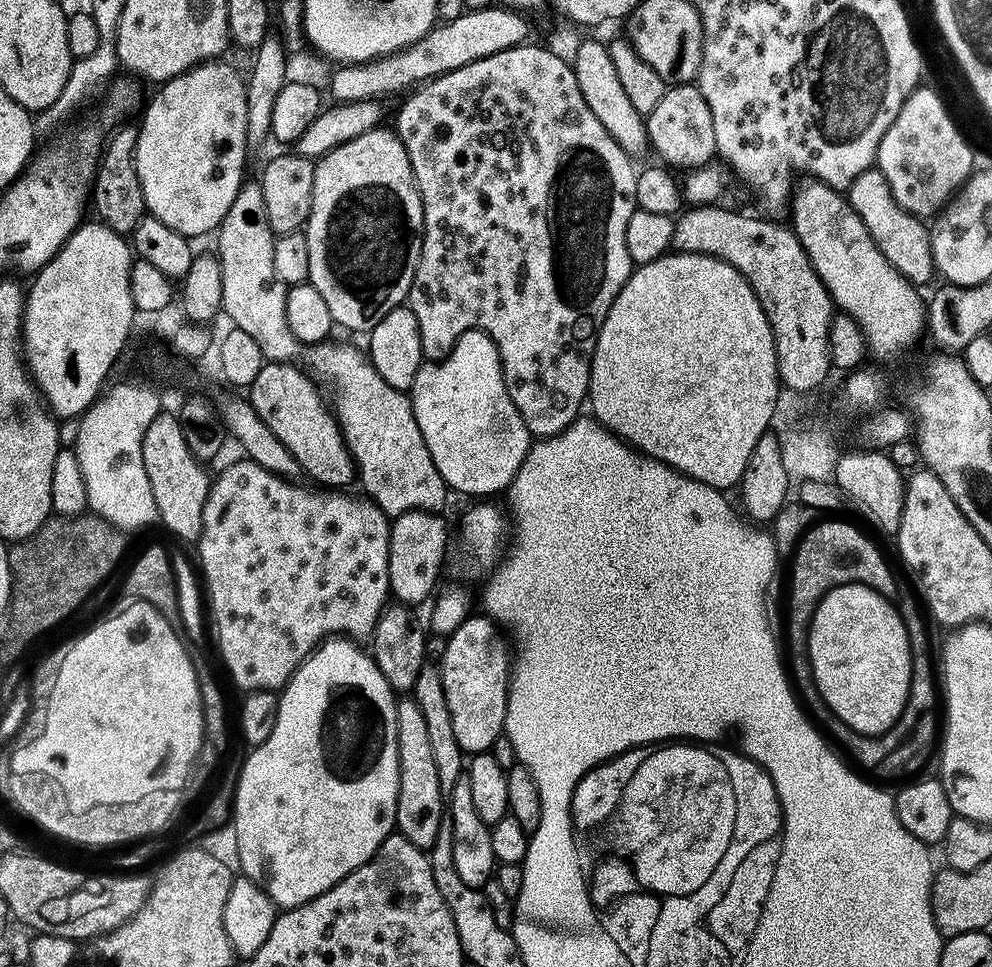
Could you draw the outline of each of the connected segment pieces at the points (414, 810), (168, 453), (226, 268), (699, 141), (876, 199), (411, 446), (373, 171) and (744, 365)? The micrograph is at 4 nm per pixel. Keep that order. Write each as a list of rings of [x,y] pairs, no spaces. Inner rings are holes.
[[[400,698],[396,700],[396,741],[398,742],[398,798],[396,799],[395,831],[399,833],[399,835],[404,836],[410,842],[414,842],[414,846],[418,846],[425,850],[431,850],[434,846],[434,838],[438,838],[438,826],[446,814],[446,794],[438,782],[438,766],[434,762],[434,746],[430,746],[430,738],[426,731],[426,722],[422,719],[422,710],[416,705],[415,699]]]
[[[168,410],[161,411],[146,429],[142,439],[142,461],[154,494],[156,515],[176,536],[195,541],[202,530],[202,512],[208,497],[210,475],[208,468],[188,452],[179,419]]]
[[[244,182],[234,198],[233,205],[226,211],[226,216],[220,223],[215,251],[222,266],[222,312],[226,317],[232,316],[231,323],[235,327],[246,330],[254,342],[262,350],[265,361],[292,362],[302,351],[302,345],[292,336],[286,316],[286,300],[288,288],[278,278],[278,270],[274,270],[274,246],[277,235],[272,231],[270,218],[266,218],[266,206],[262,198],[259,183]]]
[[[695,83],[665,87],[662,102],[650,110],[646,121],[651,151],[656,151],[665,165],[691,170],[713,163],[716,156],[714,118],[710,118],[710,106],[706,106],[706,98],[702,98]]]
[[[876,166],[867,168],[846,190],[846,199],[851,204],[852,209],[862,218],[870,238],[882,250],[886,262],[894,266],[911,284],[923,286],[932,279],[937,279],[934,254],[931,250],[932,237],[921,217],[908,213],[895,201],[894,194],[891,193],[891,186],[887,184],[886,178]]]
[[[317,343],[303,349],[304,364],[309,376],[316,382],[328,382],[327,386],[338,380],[338,390],[326,397],[330,406],[338,406],[334,413],[336,423],[340,425],[340,433],[344,435],[344,444],[352,453],[353,461],[358,469],[358,484],[361,484],[363,495],[373,500],[389,518],[395,518],[407,512],[440,512],[443,504],[450,497],[450,489],[445,484],[442,474],[438,474],[438,466],[434,466],[434,458],[430,458],[430,450],[426,450],[426,438],[422,438],[422,430],[418,430],[418,422],[412,413],[411,399],[405,393],[394,390],[394,386],[386,386],[382,382],[382,374],[374,370],[371,360],[361,349],[352,344]],[[360,374],[366,374],[366,382],[374,386],[378,392],[352,392],[354,384],[360,384]]]
[[[381,126],[371,128],[366,134],[330,150],[326,155],[315,161],[316,173],[314,174],[314,194],[312,195],[312,209],[308,215],[308,222],[303,229],[304,237],[310,250],[310,270],[308,280],[319,294],[322,294],[323,301],[330,308],[330,314],[337,325],[349,328],[352,332],[367,333],[379,320],[386,318],[390,310],[401,307],[408,299],[408,291],[414,282],[414,274],[418,270],[418,258],[420,257],[420,245],[424,231],[424,203],[420,192],[416,188],[416,179],[410,166],[410,158],[406,154],[406,146],[400,141],[399,136],[391,127]]]
[[[676,252],[675,254],[665,254],[658,257],[654,262],[649,264],[641,264],[628,277],[627,282],[622,286],[622,290],[618,294],[618,298],[614,298],[614,302],[610,306],[610,310],[606,314],[606,322],[602,322],[602,330],[596,336],[596,349],[592,355],[592,377],[588,380],[587,399],[592,400],[591,415],[599,420],[608,431],[615,436],[620,437],[625,444],[631,444],[638,452],[643,452],[646,456],[652,456],[662,463],[668,464],[674,470],[678,470],[682,474],[686,474],[690,478],[694,478],[698,482],[710,485],[711,488],[721,490],[735,489],[739,485],[742,474],[746,470],[746,462],[750,462],[750,454],[754,454],[754,446],[758,446],[758,438],[762,438],[765,432],[769,431],[771,420],[776,416],[776,400],[782,393],[782,383],[780,381],[779,370],[776,366],[775,340],[772,337],[770,322],[767,320],[763,308],[758,302],[755,290],[748,283],[747,278],[741,272],[734,270],[734,266],[730,266],[726,262],[722,262],[713,256],[703,256],[702,254],[694,254],[693,252]]]

